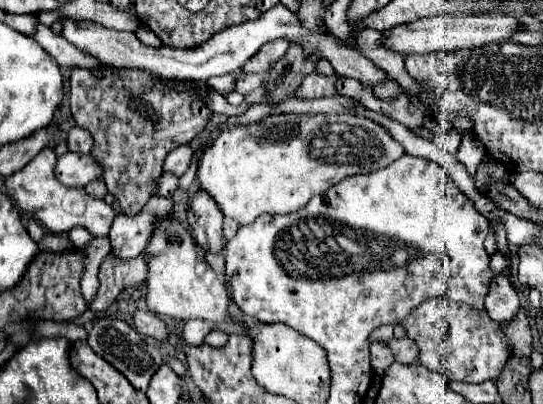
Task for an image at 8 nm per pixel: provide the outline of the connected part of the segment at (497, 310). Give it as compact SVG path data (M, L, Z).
M505 273L495 275L491 281L491 287L489 287L489 293L485 297L487 313L495 321L505 323L517 315L515 311L519 311L519 307L521 307L521 303L519 303L517 291L509 283L509 277Z

